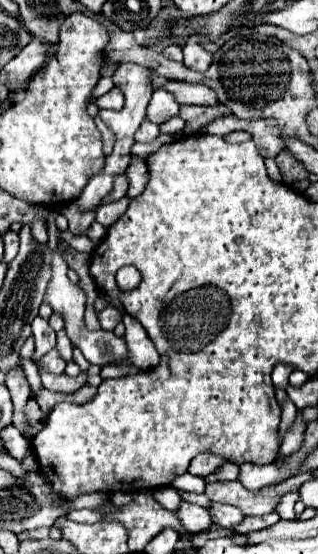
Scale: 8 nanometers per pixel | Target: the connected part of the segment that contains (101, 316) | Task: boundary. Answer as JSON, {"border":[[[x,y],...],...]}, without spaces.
{"border":[[[108,306],[99,311],[97,314],[99,323],[101,323],[101,329],[105,331],[113,331],[113,327],[121,321],[121,313],[113,306]]]}

